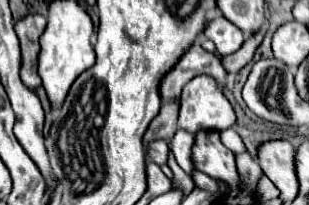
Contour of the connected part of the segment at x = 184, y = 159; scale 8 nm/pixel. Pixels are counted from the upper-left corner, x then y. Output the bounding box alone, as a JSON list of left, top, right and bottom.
[171,130,195,176]

